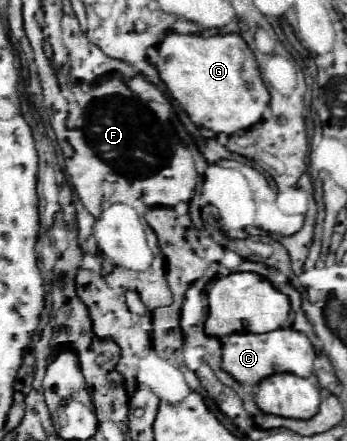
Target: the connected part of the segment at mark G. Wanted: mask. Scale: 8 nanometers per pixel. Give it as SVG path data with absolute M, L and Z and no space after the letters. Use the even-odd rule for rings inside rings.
M167 33L167 37L159 43L159 61L157 71L161 81L167 85L171 97L183 107L183 111L189 115L189 119L205 129L211 129L215 133L233 135L239 131L249 129L255 125L263 111L269 105L269 91L263 85L259 77L259 69L255 63L255 57L241 35L227 33L227 35L181 35L181 33Z

